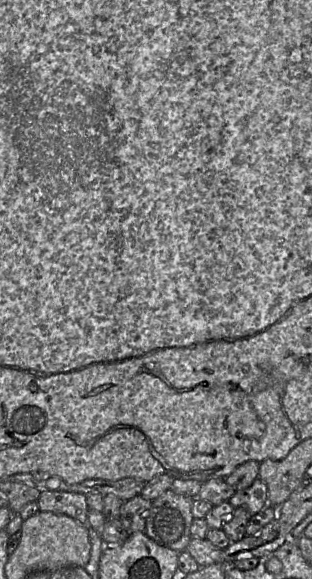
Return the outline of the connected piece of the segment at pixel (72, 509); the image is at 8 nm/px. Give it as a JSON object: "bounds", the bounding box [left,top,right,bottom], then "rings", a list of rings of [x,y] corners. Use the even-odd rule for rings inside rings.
{"bounds":[37,491,88,528],"rings":[[[42,491],[37,500],[42,512],[66,515],[86,528],[88,523],[88,504],[86,496],[81,493],[66,491]]]}

